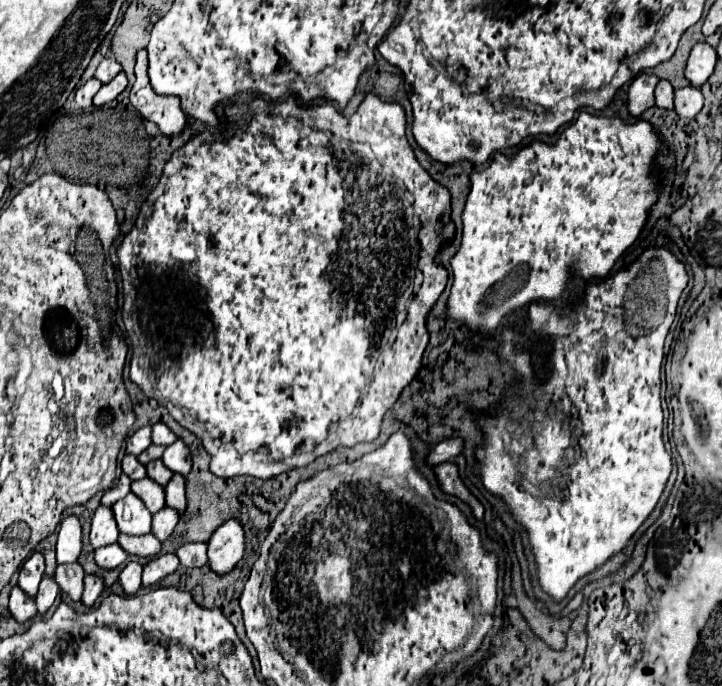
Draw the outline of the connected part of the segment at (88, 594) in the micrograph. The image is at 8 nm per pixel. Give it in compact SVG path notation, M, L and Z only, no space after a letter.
M88 574L84 578L84 594L82 594L82 602L86 606L92 606L104 592L104 578L96 576L96 574Z

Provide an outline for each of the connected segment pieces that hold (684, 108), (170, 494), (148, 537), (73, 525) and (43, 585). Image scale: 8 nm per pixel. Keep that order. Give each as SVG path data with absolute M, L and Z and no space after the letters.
M686 86L676 90L676 98L674 98L674 110L678 112L680 118L694 118L704 106L704 96L700 92L700 88L696 86Z
M174 474L170 478L170 484L166 486L166 506L176 508L180 514L186 510L186 494L184 494L184 476L182 474Z
M120 534L118 542L128 554L134 554L134 556L154 556L162 548L162 542L154 534L144 534L144 536Z
M70 514L62 520L58 542L56 542L56 560L58 564L76 562L82 552L82 524L78 516Z
M44 576L42 582L40 582L40 590L38 590L38 594L36 594L36 608L38 608L38 614L48 612L48 608L54 604L58 592L60 592L60 588L58 588L54 576Z

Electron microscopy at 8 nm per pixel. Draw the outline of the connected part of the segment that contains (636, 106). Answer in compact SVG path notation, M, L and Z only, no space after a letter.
M638 74L628 90L628 110L632 116L640 116L646 108L654 106L654 88L658 84L656 74Z

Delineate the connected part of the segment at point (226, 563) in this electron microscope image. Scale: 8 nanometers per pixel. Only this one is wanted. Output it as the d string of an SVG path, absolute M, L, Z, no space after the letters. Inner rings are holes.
M238 518L226 520L208 540L208 564L214 572L230 572L244 556L246 536Z

